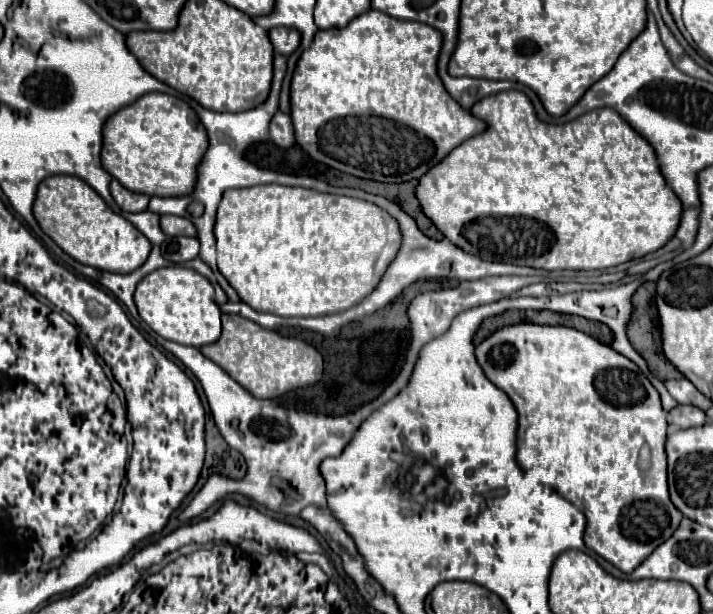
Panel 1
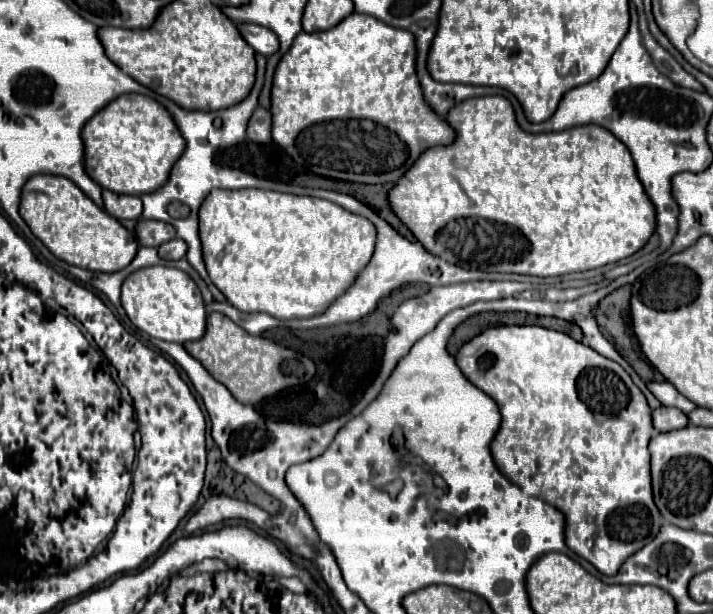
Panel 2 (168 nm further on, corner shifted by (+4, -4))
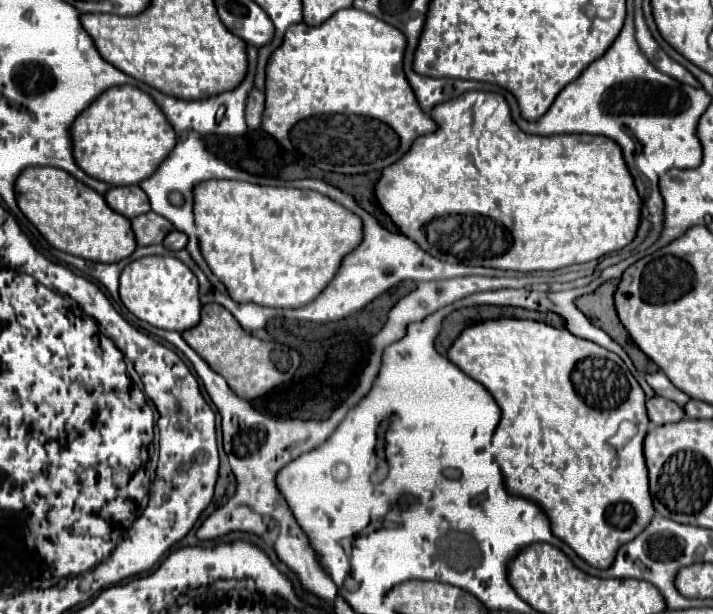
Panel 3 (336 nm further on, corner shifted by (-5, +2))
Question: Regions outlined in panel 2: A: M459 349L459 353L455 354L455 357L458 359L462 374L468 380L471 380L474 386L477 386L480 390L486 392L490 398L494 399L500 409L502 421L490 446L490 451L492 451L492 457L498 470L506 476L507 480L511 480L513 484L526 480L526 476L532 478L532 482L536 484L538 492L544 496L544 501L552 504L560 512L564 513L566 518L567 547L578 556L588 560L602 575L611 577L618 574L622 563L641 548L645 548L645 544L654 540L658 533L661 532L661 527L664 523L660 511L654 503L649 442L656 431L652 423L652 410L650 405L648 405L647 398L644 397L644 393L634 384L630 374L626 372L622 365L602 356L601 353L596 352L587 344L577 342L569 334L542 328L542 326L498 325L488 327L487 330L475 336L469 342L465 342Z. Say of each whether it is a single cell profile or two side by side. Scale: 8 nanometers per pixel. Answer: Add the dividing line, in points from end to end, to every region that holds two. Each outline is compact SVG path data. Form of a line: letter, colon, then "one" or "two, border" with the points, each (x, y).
A: one

